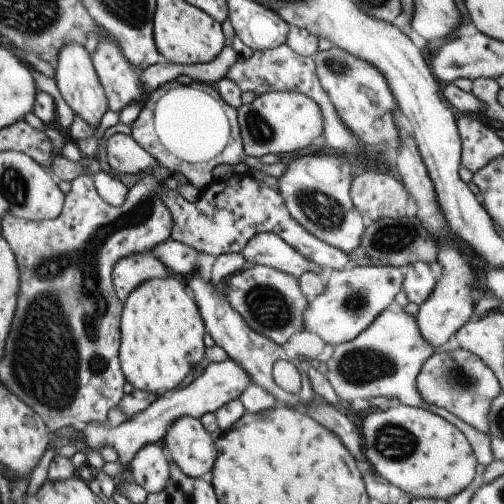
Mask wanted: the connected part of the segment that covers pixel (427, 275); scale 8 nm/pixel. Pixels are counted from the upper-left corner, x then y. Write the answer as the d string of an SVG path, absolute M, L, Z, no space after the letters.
M418 261L406 265L406 268L402 289L406 292L409 302L421 305L434 292L436 286L430 264Z

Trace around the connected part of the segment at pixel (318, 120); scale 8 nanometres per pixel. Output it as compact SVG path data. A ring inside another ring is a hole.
M269 92L257 96L249 104L237 108L238 122L246 156L261 158L264 154L294 154L306 150L316 138L324 134L324 120L320 106L298 92Z

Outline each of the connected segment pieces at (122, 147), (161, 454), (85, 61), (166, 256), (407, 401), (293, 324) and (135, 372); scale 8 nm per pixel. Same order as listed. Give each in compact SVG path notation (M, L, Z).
M115 133L106 142L108 164L122 174L144 174L158 162L130 135Z
M144 445L130 462L130 472L147 493L162 492L170 478L170 457L164 445Z
M70 42L66 44L60 54L58 54L58 60L55 60L54 67L56 70L56 86L60 90L60 94L66 104L72 108L74 114L80 116L80 120L86 120L88 126L92 126L94 130L97 130L100 126L100 120L102 116L108 112L108 100L98 80L93 60L88 54L86 47L78 42Z
M168 239L162 244L158 244L154 250L150 250L160 262L174 274L182 274L188 277L188 274L194 274L198 270L198 256L200 252L196 252L194 248L190 248L187 244Z
M394 304L380 312L376 320L354 340L335 345L332 358L326 363L328 373L324 375L343 407L350 406L356 400L370 402L376 396L385 396L400 400L402 405L423 408L444 418L444 410L428 406L416 388L416 376L435 349L420 334L416 318Z
M249 265L232 274L223 285L230 306L243 316L252 330L267 336L276 344L284 346L295 334L304 331L304 310L308 308L299 278L266 265Z
M152 278L140 284L123 302L119 359L126 380L135 389L162 397L204 360L205 326L196 301L178 278Z

